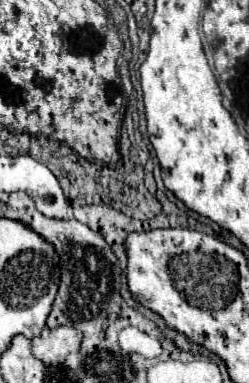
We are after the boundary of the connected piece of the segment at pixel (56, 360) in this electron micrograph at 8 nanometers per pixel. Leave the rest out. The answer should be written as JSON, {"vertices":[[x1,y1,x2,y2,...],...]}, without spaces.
{"vertices":[[70,326,48,330,44,328,38,338,32,338,32,354,46,366,58,366,66,362,66,356,80,350,82,332]]}

